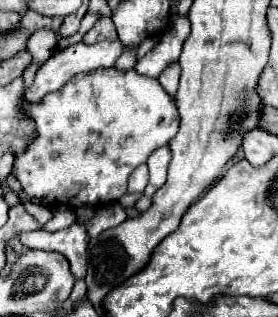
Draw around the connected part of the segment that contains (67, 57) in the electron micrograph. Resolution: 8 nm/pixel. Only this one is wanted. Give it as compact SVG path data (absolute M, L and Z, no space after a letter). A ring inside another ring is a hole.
M99 41L95 45L85 45L85 43L77 43L65 51L55 53L53 57L49 57L37 71L33 85L27 89L27 101L29 103L39 103L47 93L59 91L69 79L73 79L79 73L89 73L95 71L99 67L113 67L115 61L121 57L121 53L125 51L125 45L121 41Z

